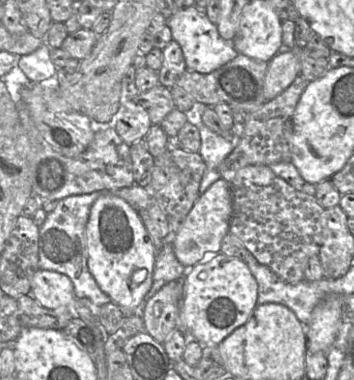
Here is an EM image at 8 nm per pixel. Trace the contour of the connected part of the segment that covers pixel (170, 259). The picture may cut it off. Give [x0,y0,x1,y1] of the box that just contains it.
[134,244,185,319]

